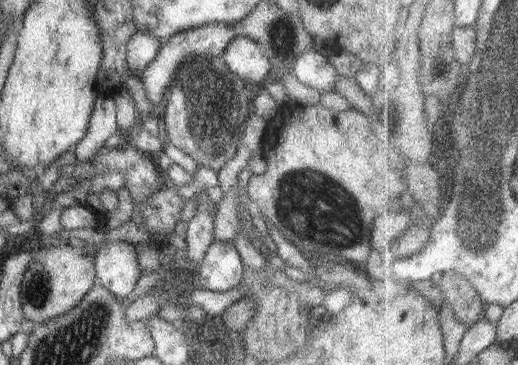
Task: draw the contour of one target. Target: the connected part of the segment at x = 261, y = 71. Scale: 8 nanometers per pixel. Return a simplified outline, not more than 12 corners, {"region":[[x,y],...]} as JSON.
{"region":[[236,36],[221,57],[234,76],[262,87],[274,71],[263,49]]}

